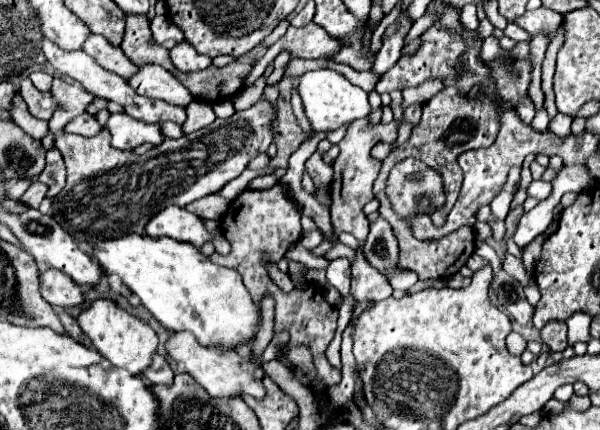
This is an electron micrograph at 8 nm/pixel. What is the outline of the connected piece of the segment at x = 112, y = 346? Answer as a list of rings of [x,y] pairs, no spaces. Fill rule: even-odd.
[[[108,298],[94,300],[86,310],[82,310],[78,314],[76,320],[78,320],[78,326],[82,328],[82,332],[90,338],[92,346],[106,360],[110,360],[112,366],[124,368],[130,374],[140,374],[144,368],[148,368],[150,358],[158,346],[158,336],[146,322],[132,316],[128,310],[120,308],[114,300],[108,300]]]

